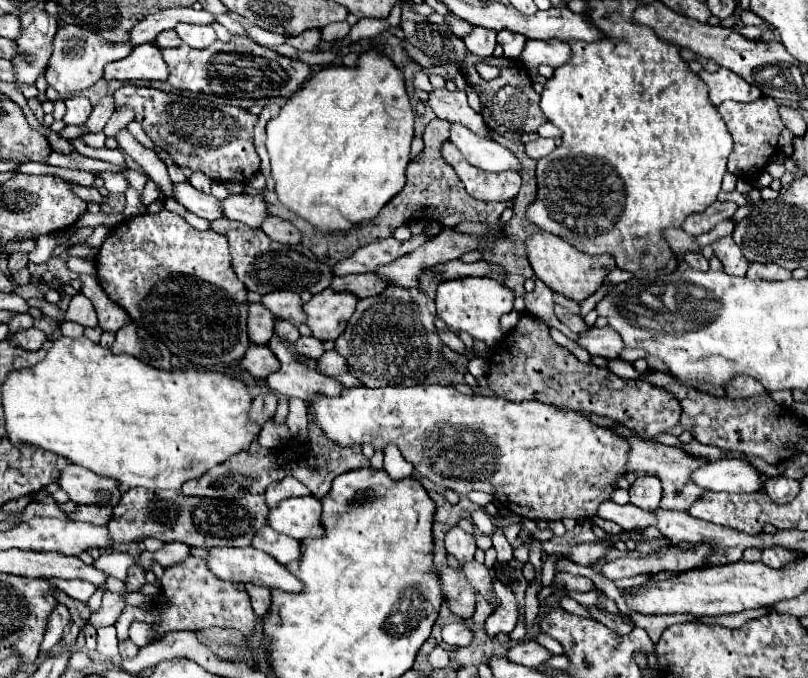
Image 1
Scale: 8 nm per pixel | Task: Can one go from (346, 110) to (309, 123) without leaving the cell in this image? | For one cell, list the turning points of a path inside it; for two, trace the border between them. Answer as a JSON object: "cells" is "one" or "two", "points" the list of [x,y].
{"cells":"one","points":[[327,112]]}

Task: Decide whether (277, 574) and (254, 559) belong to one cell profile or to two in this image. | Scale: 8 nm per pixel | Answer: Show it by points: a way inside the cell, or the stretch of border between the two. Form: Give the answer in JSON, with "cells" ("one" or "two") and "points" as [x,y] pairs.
{"cells":"one","points":[[265,567]]}

